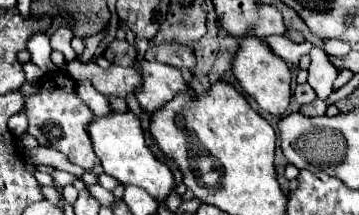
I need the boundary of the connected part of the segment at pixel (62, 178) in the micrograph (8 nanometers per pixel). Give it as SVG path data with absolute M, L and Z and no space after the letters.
M51 172L51 178L55 180L55 190L59 192L59 198L61 198L61 190L65 188L65 184L71 184L75 180L75 176L69 172Z

